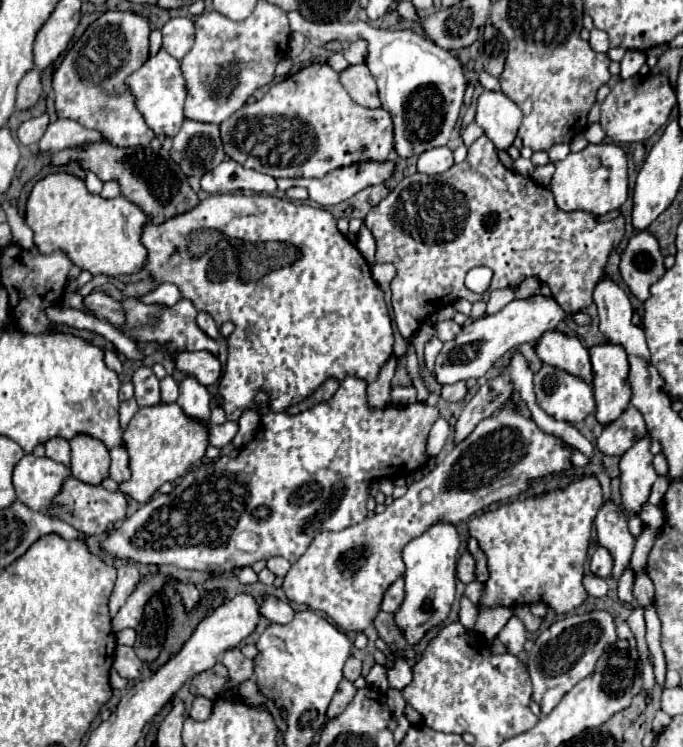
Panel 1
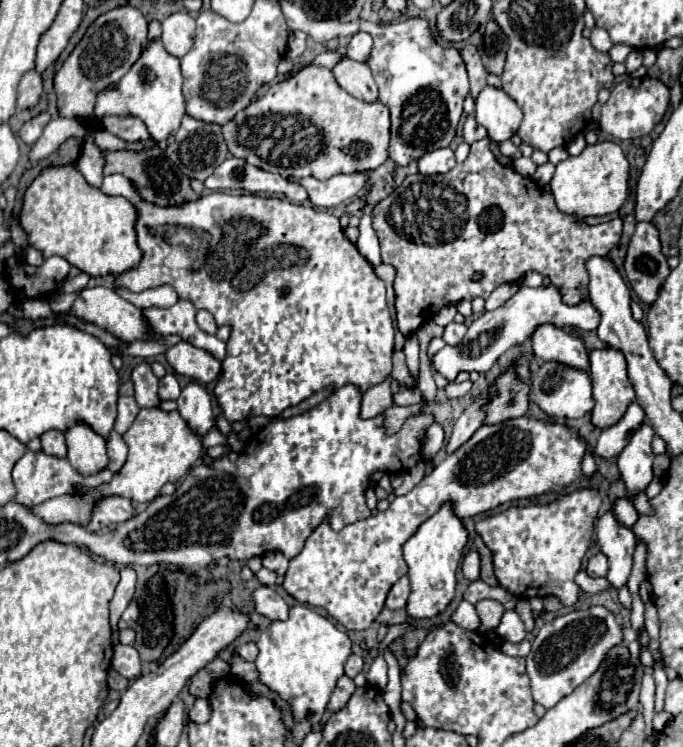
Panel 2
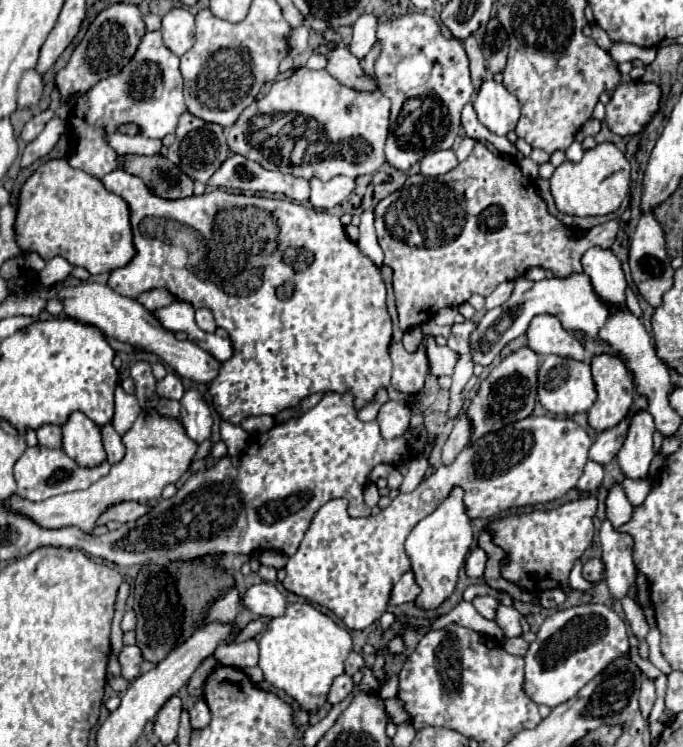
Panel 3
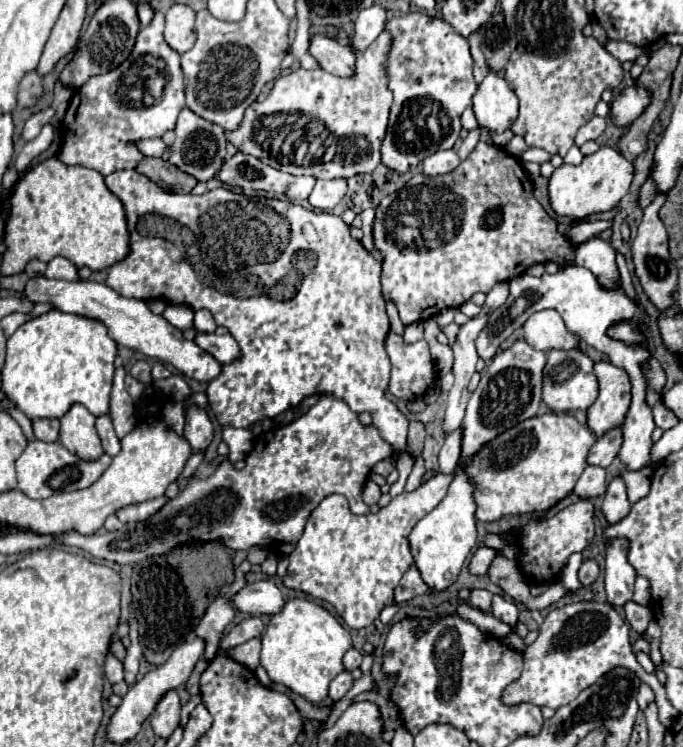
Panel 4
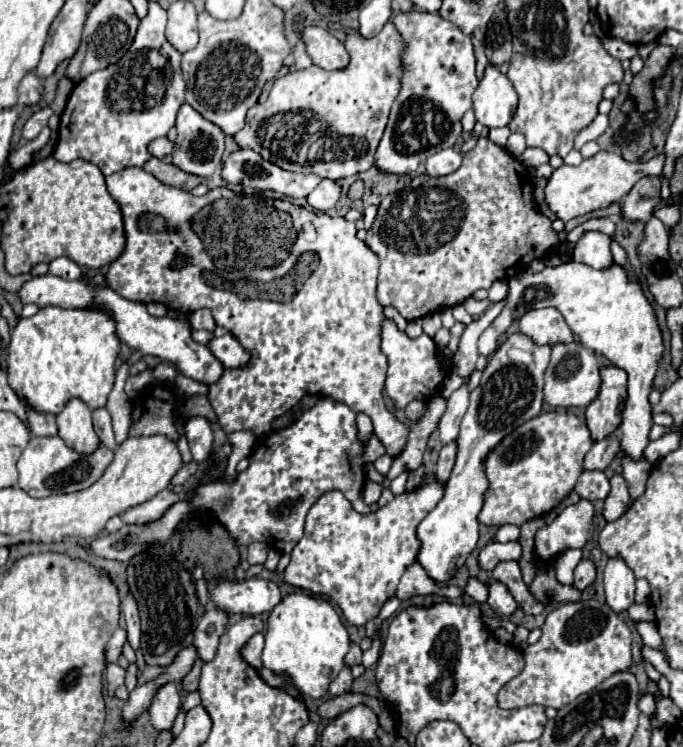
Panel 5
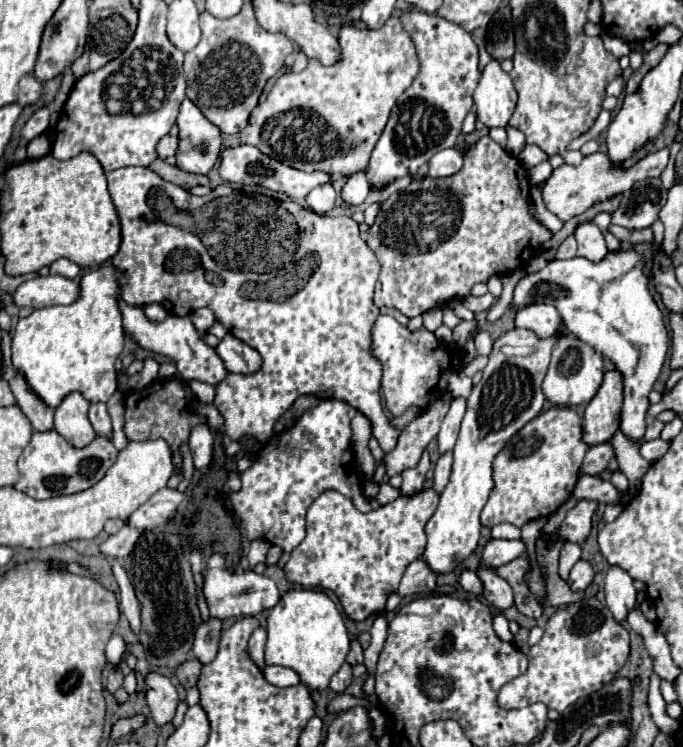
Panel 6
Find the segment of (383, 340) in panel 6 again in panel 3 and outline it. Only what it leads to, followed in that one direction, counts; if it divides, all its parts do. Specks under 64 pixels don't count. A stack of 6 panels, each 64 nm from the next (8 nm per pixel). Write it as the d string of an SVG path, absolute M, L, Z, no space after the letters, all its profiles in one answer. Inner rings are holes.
M392 340L390 358L394 364L394 370L392 370L394 390L402 392L406 396L416 396L424 388L424 380L430 372L424 344L420 344L416 352L408 352L402 346L402 342Z

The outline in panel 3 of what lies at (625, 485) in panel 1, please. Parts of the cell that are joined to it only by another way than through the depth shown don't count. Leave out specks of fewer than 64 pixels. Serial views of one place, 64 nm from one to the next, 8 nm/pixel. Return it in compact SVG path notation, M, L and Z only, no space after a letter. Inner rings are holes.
M648 410L634 412L630 416L630 428L624 440L622 450L618 452L618 462L622 472L628 478L646 478L648 466L652 458L656 456L656 450L652 446L652 434L656 432L652 414Z

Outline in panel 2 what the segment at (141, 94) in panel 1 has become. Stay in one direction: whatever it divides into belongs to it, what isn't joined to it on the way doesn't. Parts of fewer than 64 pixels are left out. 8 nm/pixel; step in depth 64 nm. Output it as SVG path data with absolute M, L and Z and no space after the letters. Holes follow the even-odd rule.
M158 40L150 42L136 64L126 72L124 78L110 84L108 88L100 90L96 96L94 116L136 116L140 118L150 138L156 142L166 140L168 136L174 136L182 116L186 114L184 108L184 96L182 96L182 74L180 74L180 60L172 54L168 54Z

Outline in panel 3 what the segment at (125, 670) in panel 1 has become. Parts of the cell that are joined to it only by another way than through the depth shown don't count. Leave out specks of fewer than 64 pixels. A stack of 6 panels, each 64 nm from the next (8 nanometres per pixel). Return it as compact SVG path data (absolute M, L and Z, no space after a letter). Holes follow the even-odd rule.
M124 646L122 652L118 654L118 662L122 666L122 676L132 682L140 674L140 662L142 662L142 652L140 648L134 646Z

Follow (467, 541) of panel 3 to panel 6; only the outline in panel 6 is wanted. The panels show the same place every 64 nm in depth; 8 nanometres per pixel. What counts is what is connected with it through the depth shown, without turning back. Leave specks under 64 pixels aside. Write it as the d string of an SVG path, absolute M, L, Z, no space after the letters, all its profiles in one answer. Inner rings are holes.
M522 328L508 330L498 340L494 340L490 362L482 372L482 380L474 386L468 398L460 436L454 446L450 482L440 496L440 504L434 516L426 524L428 544L422 558L434 572L442 574L454 570L478 546L482 528L480 512L488 502L490 490L494 488L492 462L508 444L508 440L512 440L512 436L522 426L542 412L546 398L540 386L546 376L556 340L558 334L542 340L532 330Z

